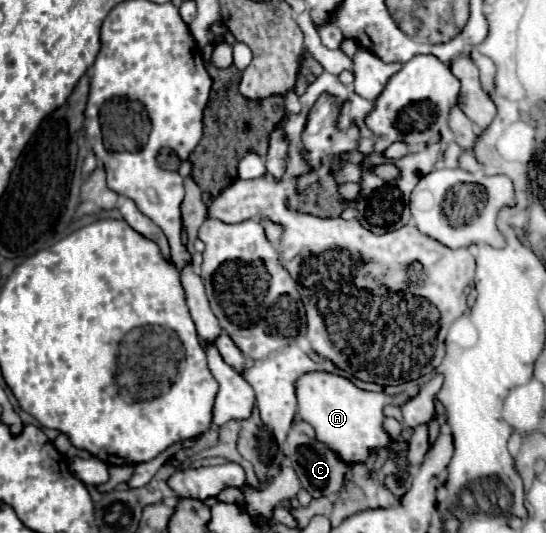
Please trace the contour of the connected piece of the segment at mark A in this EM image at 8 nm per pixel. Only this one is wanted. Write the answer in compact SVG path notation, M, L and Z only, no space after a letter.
M306 372L296 382L296 418L308 422L316 430L316 438L330 450L338 452L344 462L368 462L370 448L392 448L394 452L406 450L406 444L394 442L382 428L382 408L386 396L382 392L368 392L354 386L348 378L330 372Z

